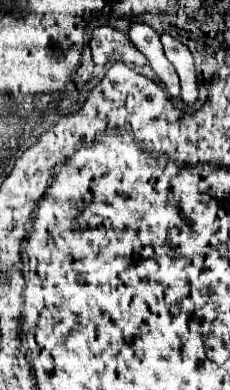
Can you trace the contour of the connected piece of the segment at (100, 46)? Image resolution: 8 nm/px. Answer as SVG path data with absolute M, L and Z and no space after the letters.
M108 25L94 29L94 35L90 39L90 49L96 65L106 65L108 61L124 61L136 67L146 65L146 57L138 53L132 41L122 31L112 29Z

